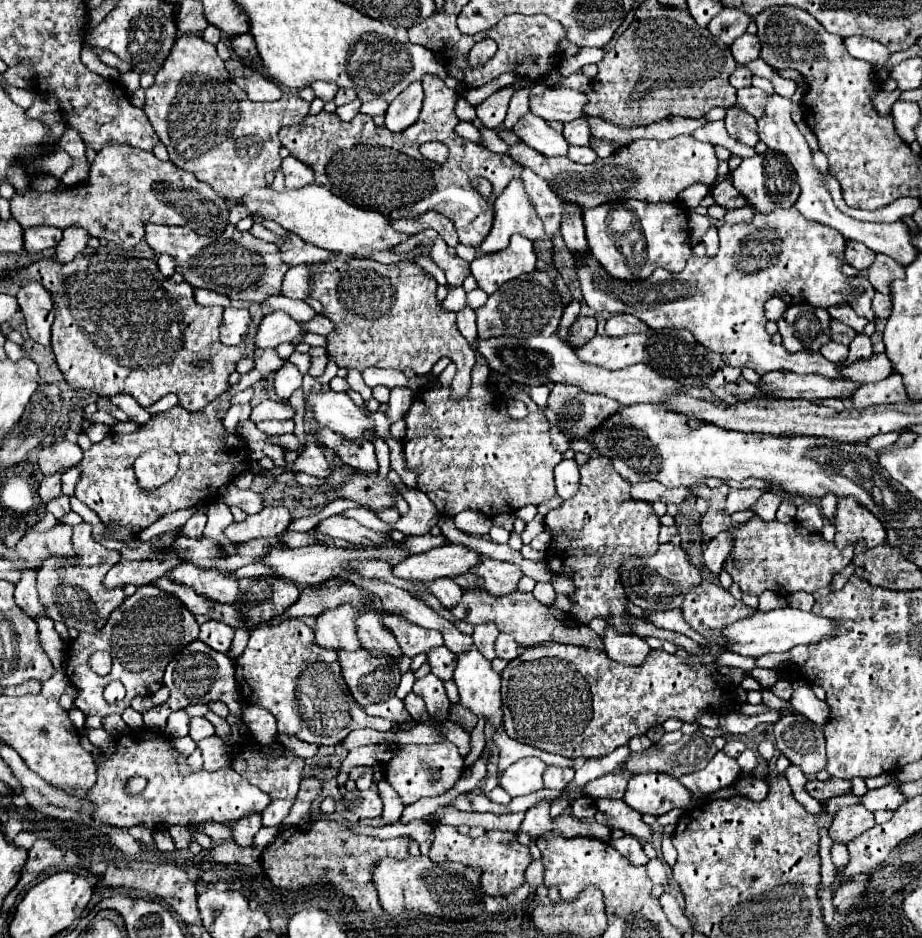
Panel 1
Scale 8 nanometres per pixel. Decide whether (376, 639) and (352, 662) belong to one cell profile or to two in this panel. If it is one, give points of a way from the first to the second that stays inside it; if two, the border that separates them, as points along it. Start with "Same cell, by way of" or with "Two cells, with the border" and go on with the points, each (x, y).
Two cells, with the border (363, 648), (366, 649), (368, 653), (371, 653), (371, 656), (388, 656), (391, 657), (391, 660), (396, 660), (397, 662), (399, 662)

